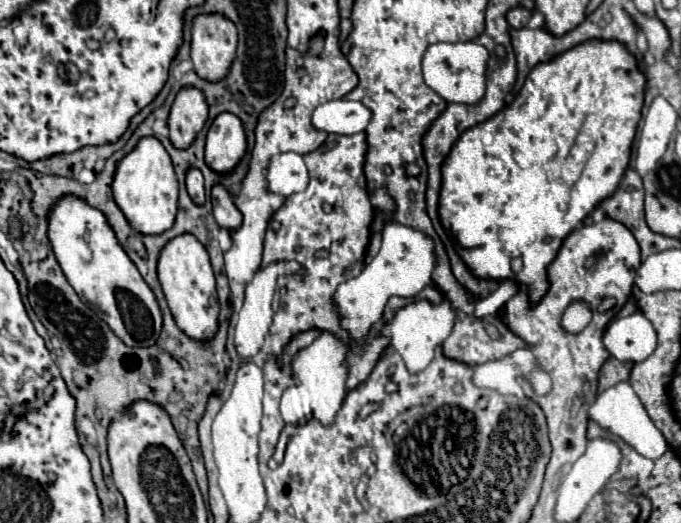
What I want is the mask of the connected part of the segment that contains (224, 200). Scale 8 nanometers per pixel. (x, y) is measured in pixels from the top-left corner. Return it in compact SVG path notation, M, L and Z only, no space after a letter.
M214 184L210 198L212 198L212 210L214 210L216 222L218 222L222 228L228 228L228 230L238 228L240 222L242 222L242 214L240 214L240 210L234 206L232 194L230 194L224 186Z

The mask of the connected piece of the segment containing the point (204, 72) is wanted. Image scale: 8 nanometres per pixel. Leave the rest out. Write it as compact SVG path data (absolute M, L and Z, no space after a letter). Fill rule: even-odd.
M198 14L192 22L192 62L200 78L216 82L228 74L236 54L236 26L224 14Z

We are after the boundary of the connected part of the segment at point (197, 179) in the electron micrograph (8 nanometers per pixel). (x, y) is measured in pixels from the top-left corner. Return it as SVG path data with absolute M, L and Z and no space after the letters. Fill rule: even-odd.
M190 168L186 172L186 188L190 198L196 204L204 204L204 180L202 180L202 172L198 168Z

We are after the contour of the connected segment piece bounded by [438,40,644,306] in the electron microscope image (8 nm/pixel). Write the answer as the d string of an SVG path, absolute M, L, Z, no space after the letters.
M588 40L584 44L574 46L568 52L552 58L546 64L538 64L528 74L520 94L516 96L516 100L510 106L506 106L504 110L494 114L486 122L466 130L456 140L448 158L442 164L442 188L440 188L440 200L438 200L438 216L440 216L442 226L450 226L452 234L456 236L456 240L460 244L458 254L460 254L462 262L468 266L468 270L480 280L510 280L510 262L512 262L512 258L520 256L524 260L524 270L520 272L518 284L528 294L530 306L536 306L550 288L548 266L550 266L550 262L554 262L554 258L562 246L562 240L576 226L582 224L582 220L594 210L594 206L598 206L600 202L604 202L606 198L610 198L616 192L618 182L620 182L620 178L622 178L622 174L630 162L630 148L632 148L632 140L636 136L636 126L640 122L642 104L644 104L644 76L636 70L636 60L626 50L626 46L620 42Z

